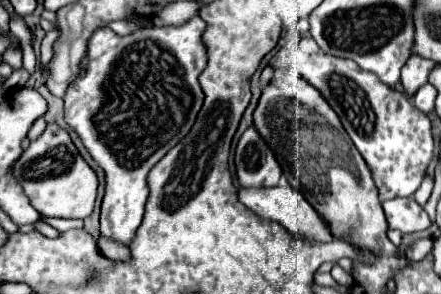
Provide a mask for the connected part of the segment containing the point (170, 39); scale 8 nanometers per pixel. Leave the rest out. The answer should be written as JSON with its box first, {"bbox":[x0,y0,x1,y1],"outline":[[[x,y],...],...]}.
{"bbox":[63,16,207,246],"outline":[[[193,16],[181,26],[153,26],[129,36],[117,36],[111,28],[101,28],[89,40],[89,52],[83,72],[69,86],[63,98],[65,122],[79,134],[91,158],[105,172],[101,234],[123,242],[125,246],[129,246],[129,242],[133,240],[135,230],[139,228],[143,218],[143,208],[149,196],[149,170],[191,130],[197,112],[201,110],[203,90],[199,86],[199,74],[207,66],[207,46],[203,42],[203,32],[205,22],[201,16]]]}

